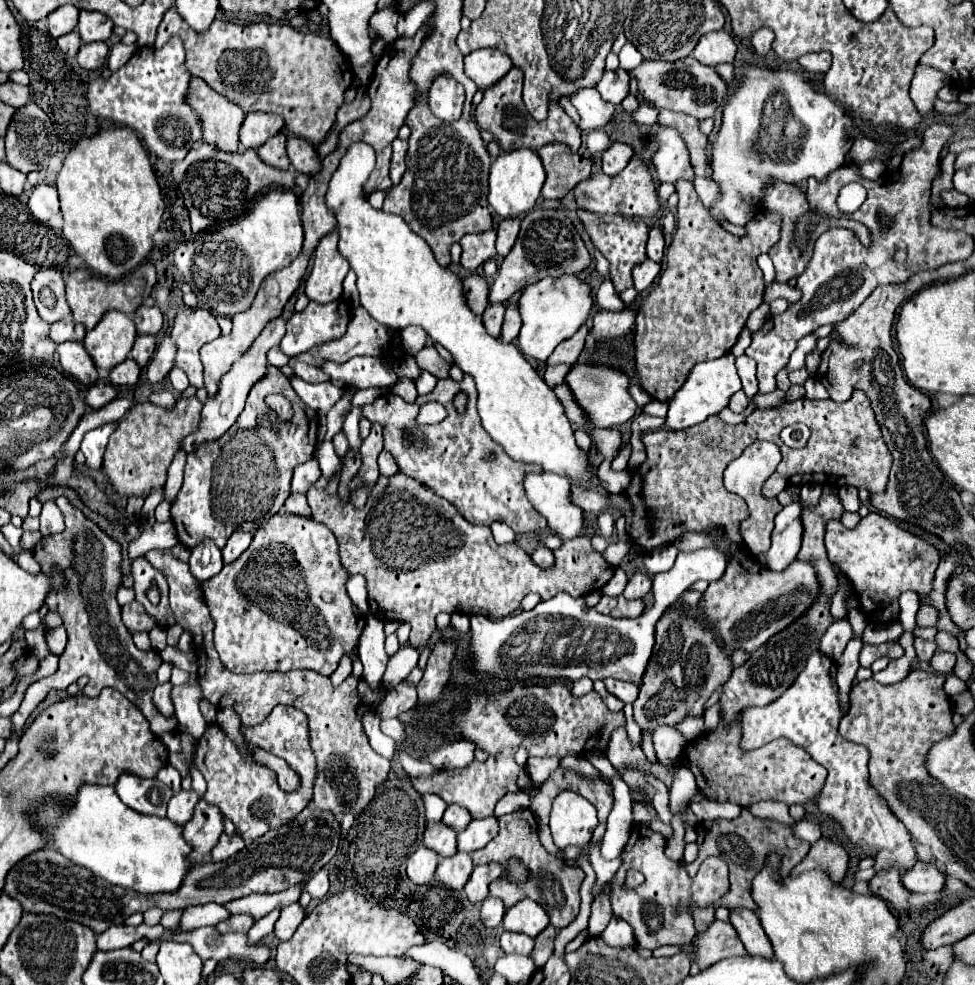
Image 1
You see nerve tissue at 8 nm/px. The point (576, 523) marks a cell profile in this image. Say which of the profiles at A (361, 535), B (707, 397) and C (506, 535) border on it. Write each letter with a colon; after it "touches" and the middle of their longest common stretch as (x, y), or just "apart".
A: touches (575, 536)
B: apart
C: apart

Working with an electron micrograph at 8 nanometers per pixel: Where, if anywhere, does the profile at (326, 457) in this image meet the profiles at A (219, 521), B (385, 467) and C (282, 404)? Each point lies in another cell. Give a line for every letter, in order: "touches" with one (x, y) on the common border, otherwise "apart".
A: touches (316, 449)
B: apart
C: apart

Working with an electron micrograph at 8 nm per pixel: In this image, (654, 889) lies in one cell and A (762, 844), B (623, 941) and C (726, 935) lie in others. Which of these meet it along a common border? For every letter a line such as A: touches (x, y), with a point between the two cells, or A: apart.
A: touches (703, 861)
B: touches (630, 927)
C: touches (692, 941)

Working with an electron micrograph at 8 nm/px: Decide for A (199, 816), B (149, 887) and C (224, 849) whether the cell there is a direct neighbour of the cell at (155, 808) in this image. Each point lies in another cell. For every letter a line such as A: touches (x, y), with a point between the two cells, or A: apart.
A: apart
B: touches (134, 809)
C: apart

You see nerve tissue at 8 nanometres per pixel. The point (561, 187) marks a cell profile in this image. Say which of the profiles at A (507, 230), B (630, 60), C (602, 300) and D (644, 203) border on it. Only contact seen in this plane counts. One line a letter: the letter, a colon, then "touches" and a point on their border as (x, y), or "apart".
A: apart
B: apart
C: apart
D: touches (582, 181)

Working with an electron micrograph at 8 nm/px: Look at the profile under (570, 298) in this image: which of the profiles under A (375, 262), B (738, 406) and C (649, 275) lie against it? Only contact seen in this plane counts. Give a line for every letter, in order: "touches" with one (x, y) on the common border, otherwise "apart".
A: touches (522, 353)
B: apart
C: apart

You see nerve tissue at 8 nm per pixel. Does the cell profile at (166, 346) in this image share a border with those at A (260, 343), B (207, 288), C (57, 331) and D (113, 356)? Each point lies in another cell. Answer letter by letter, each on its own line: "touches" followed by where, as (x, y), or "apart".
A: apart
B: apart
C: apart
D: apart

